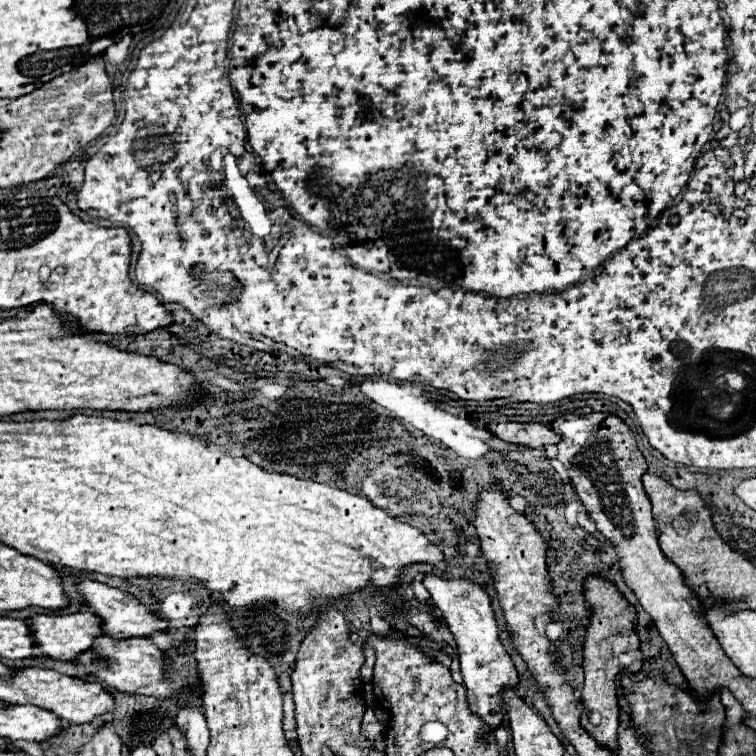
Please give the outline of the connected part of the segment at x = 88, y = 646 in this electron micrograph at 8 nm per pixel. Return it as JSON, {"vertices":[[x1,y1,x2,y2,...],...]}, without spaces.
{"vertices":[[76,612,76,614,36,614,30,620,34,638,36,638,36,648,54,660,66,660,66,662,76,662,80,654,86,650,92,650,94,640,104,632,102,628,102,618,94,616,90,612]]}

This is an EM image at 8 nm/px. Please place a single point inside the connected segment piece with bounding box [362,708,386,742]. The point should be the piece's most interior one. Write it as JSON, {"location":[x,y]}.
{"location":[373,729]}

